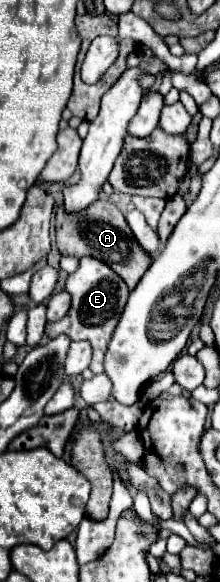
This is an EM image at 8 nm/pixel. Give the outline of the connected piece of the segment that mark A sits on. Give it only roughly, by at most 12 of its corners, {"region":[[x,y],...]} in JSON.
{"region":[[104,197],[56,213],[60,255],[104,261],[130,291],[152,259]]}

